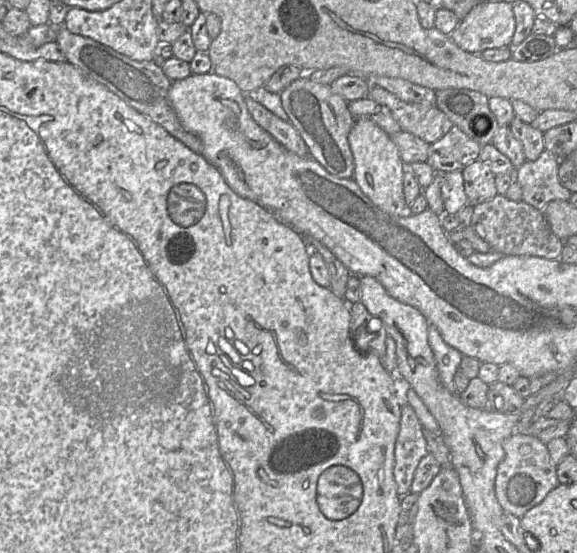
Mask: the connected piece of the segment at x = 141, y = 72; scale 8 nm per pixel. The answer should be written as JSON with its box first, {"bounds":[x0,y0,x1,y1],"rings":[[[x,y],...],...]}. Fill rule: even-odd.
{"bounds":[56,26,202,155],"rings":[[[64,26],[57,27],[56,43],[68,63],[79,68],[90,79],[103,84],[126,104],[159,124],[190,150],[202,155],[202,141],[183,128],[170,103],[168,93],[172,81],[163,73],[161,67],[153,61],[133,60],[90,38],[71,33]]]}

